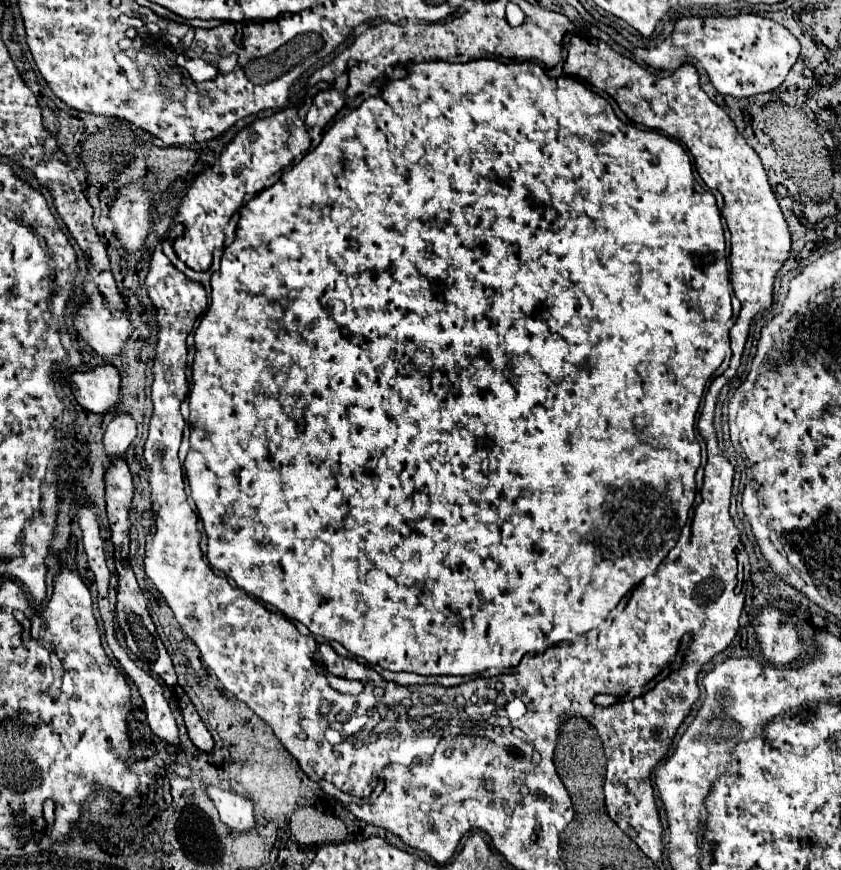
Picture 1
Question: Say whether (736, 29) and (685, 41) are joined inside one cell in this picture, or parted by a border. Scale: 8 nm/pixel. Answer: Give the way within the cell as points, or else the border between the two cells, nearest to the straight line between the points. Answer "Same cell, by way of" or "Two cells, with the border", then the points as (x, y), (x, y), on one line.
Same cell, by way of (707, 51)

